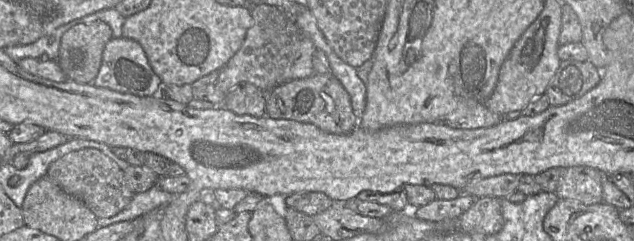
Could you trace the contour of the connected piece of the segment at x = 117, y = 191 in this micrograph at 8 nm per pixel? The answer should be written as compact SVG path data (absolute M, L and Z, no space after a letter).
M84 148L63 155L49 166L46 177L67 194L80 199L98 219L119 214L135 195L124 171L96 148Z

